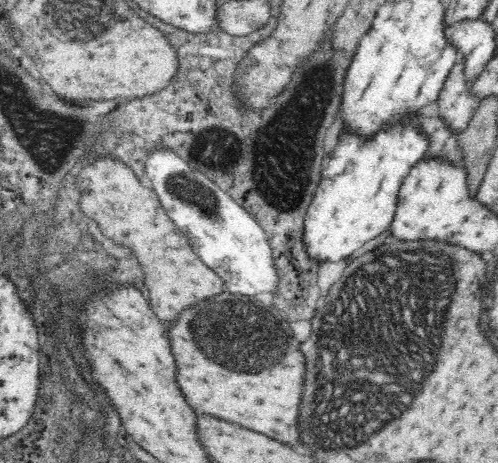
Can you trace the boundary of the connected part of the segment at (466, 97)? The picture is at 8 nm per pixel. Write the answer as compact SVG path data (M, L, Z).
M460 58L458 64L454 64L444 88L440 90L434 112L438 112L454 132L464 132L468 122L474 120L480 102L482 100L472 90L472 82L466 78L466 62Z

